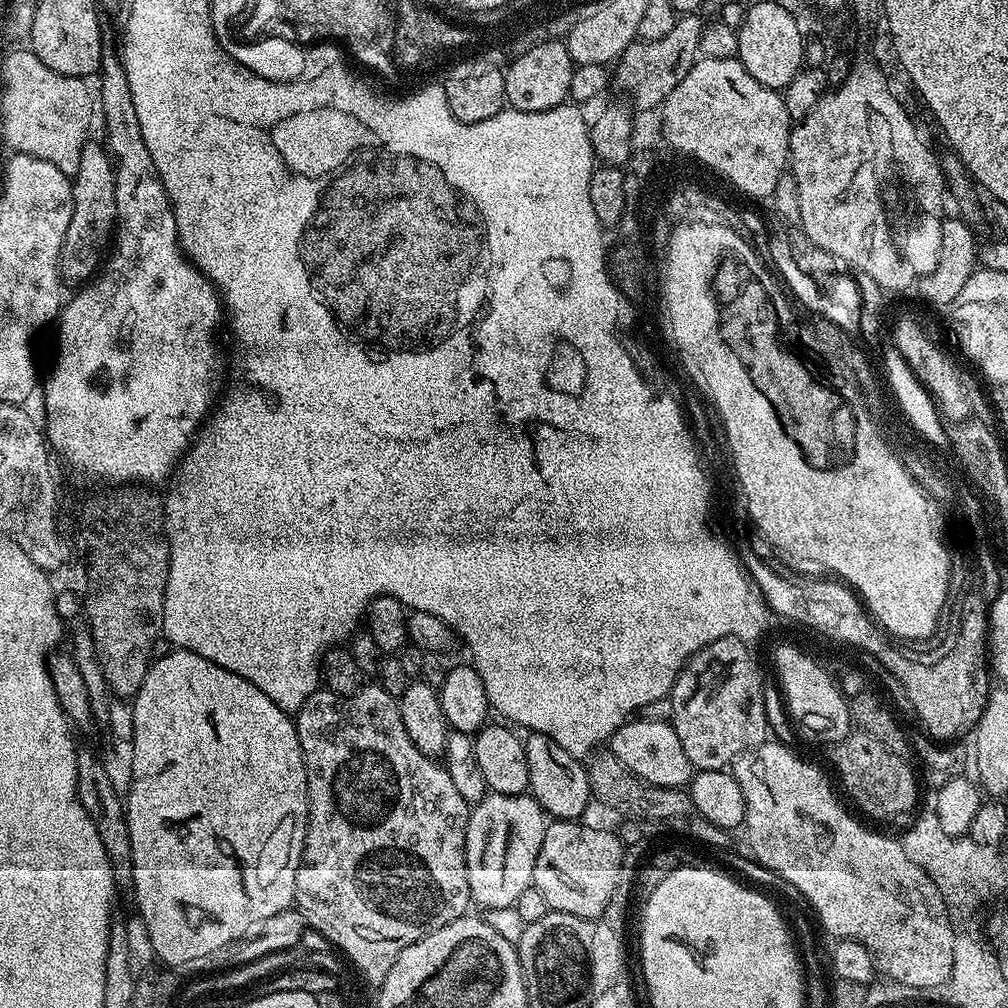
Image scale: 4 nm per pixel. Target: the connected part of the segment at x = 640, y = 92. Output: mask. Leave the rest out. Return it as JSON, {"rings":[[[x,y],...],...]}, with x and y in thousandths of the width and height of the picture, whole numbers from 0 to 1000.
{"rings":[[[679,14],[672,19],[671,25],[665,30],[663,34],[653,38],[652,41],[635,40],[634,42],[628,42],[625,47],[622,48],[614,60],[609,63],[609,80],[614,84],[619,84],[630,89],[632,99],[635,103],[647,103],[651,99],[655,99],[659,92],[663,91],[664,87],[667,87],[668,83],[671,83],[672,79],[675,79],[675,75],[678,75],[679,68],[684,67],[685,64],[689,63],[692,57],[695,55],[694,39],[698,33],[699,21],[693,20],[693,15],[690,14]]]}

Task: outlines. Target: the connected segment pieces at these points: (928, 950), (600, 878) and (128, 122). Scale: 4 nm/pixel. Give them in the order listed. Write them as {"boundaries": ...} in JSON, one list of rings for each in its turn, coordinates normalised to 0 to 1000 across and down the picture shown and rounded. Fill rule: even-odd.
{"boundaries":[[[[748,740],[744,744],[737,746],[734,751],[727,754],[724,759],[724,765],[726,771],[732,776],[732,780],[736,784],[736,792],[739,798],[742,800],[740,807],[738,808],[738,817],[741,821],[740,837],[748,841],[748,845],[752,847],[752,851],[749,856],[758,861],[763,861],[766,865],[771,865],[776,872],[782,877],[787,877],[796,888],[802,892],[802,901],[806,905],[812,903],[813,909],[821,921],[825,922],[825,925],[836,926],[836,930],[839,933],[850,933],[851,936],[859,938],[861,939],[862,946],[865,947],[865,954],[870,965],[873,964],[877,968],[882,968],[887,972],[890,977],[895,978],[898,972],[901,975],[897,980],[900,981],[904,976],[929,976],[929,972],[937,972],[937,968],[925,968],[925,960],[913,960],[913,956],[944,956],[944,948],[946,947],[946,931],[948,930],[948,923],[946,920],[946,914],[940,907],[940,900],[938,895],[935,891],[935,887],[931,883],[931,879],[927,879],[927,875],[919,867],[919,863],[915,863],[907,855],[903,855],[903,851],[899,847],[896,836],[892,832],[889,833],[885,829],[876,829],[873,825],[864,825],[857,817],[852,817],[848,813],[848,809],[844,805],[841,805],[837,810],[792,810],[792,812],[786,812],[786,810],[776,810],[776,776],[774,776],[774,758],[756,758],[756,746],[752,746],[752,740]],[[875,873],[881,873],[885,875],[891,886],[888,887],[887,893],[889,897],[885,897],[879,893],[875,893],[875,885],[873,883],[875,879]]],[[[549,813],[541,820],[528,875],[550,905],[590,913],[601,902],[613,875],[620,838],[610,824],[568,820],[565,813]]],[[[107,30],[100,31],[99,34],[99,43],[102,45],[99,50],[99,65],[97,68],[97,80],[99,79],[99,95],[97,91],[97,111],[103,114],[103,131],[107,134],[107,139],[105,138],[105,146],[113,156],[113,166],[115,169],[115,217],[117,219],[113,227],[113,245],[110,247],[109,253],[106,255],[105,261],[102,263],[98,274],[94,277],[94,280],[90,284],[83,284],[74,291],[75,294],[71,299],[64,301],[61,305],[60,313],[58,314],[58,322],[60,321],[60,326],[56,329],[56,362],[52,365],[52,370],[48,373],[48,378],[43,378],[42,389],[44,385],[44,413],[48,416],[48,425],[46,423],[46,436],[47,439],[50,441],[51,447],[56,448],[58,451],[63,455],[63,460],[76,472],[79,476],[100,476],[101,479],[107,480],[105,482],[159,482],[163,475],[170,473],[172,469],[176,467],[177,461],[180,456],[183,455],[184,448],[187,447],[190,442],[191,437],[194,436],[201,420],[206,416],[208,410],[211,408],[212,402],[215,400],[216,392],[214,393],[214,384],[218,381],[218,368],[222,365],[222,357],[218,354],[218,345],[214,342],[214,324],[217,321],[220,321],[220,295],[217,290],[214,289],[213,284],[206,278],[206,275],[202,273],[201,270],[198,270],[194,267],[194,263],[189,261],[186,254],[183,253],[183,247],[180,246],[178,240],[178,234],[175,228],[175,213],[171,211],[171,202],[169,196],[163,188],[163,183],[159,179],[159,174],[155,171],[155,166],[153,165],[153,157],[149,157],[149,149],[145,149],[145,137],[141,137],[141,124],[137,122],[137,113],[133,109],[133,96],[129,93],[129,81],[125,81],[125,69],[123,68],[123,61],[121,59],[120,53],[117,51],[116,45],[115,48],[109,43],[111,36],[107,33]]]]}

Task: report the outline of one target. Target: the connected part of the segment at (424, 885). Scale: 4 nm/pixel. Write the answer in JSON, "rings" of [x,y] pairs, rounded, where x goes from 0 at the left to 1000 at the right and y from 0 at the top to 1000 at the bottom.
{"rings":[[[376,678],[367,679],[358,682],[357,686],[349,690],[336,690],[324,685],[315,685],[311,690],[304,692],[298,705],[293,707],[294,727],[300,740],[306,777],[306,826],[302,832],[302,846],[298,848],[294,868],[292,897],[302,909],[303,918],[311,926],[320,930],[325,937],[334,937],[345,947],[346,954],[354,960],[354,965],[358,969],[369,968],[369,972],[377,972],[377,968],[387,966],[387,958],[391,958],[395,946],[403,942],[403,938],[426,929],[431,923],[450,915],[465,904],[464,897],[469,896],[469,891],[462,867],[460,819],[464,815],[466,799],[460,795],[458,788],[454,788],[439,757],[419,748],[419,744],[415,744],[411,736],[407,736],[407,728],[403,728],[403,720],[399,720],[399,708],[394,691],[385,688]]]}

